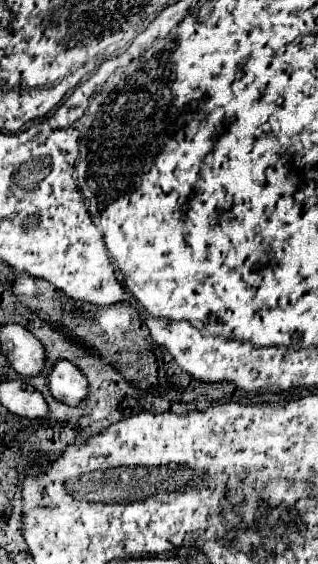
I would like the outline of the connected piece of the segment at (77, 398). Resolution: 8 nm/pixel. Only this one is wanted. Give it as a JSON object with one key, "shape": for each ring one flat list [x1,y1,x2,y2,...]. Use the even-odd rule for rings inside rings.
{"shape":[[57,360,49,372,49,390,55,400,77,406,87,394,87,380,69,360]]}

